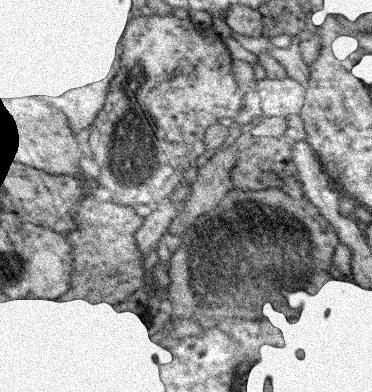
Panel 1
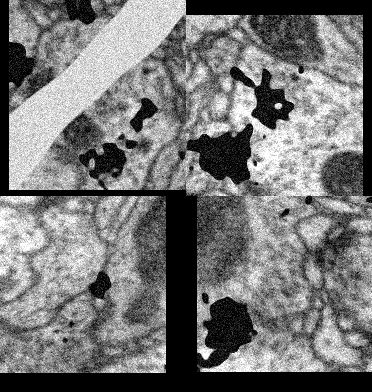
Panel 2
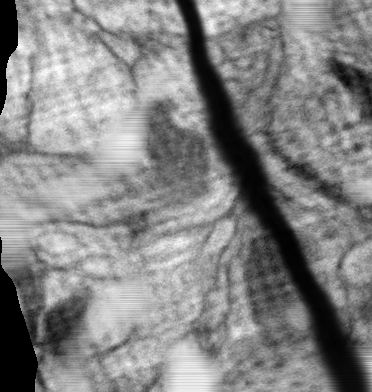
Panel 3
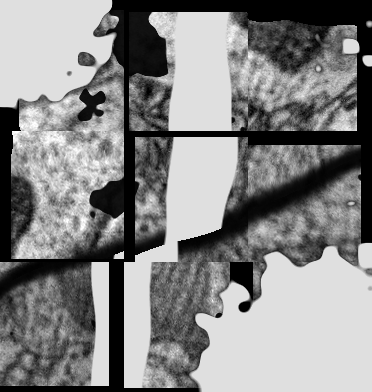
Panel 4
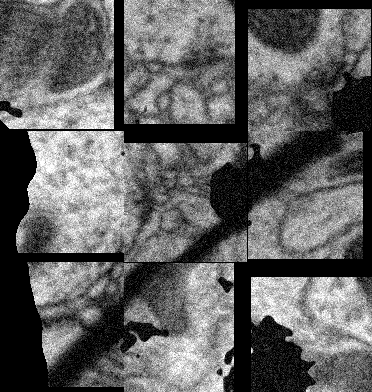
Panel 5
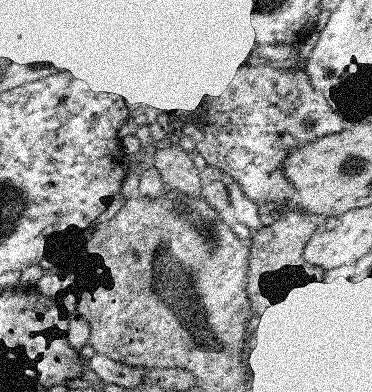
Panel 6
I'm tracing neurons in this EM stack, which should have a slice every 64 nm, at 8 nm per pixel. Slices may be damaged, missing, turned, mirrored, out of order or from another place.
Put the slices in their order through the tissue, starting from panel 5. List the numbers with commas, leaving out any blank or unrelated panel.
5, 6, 2, 4, 3, 1

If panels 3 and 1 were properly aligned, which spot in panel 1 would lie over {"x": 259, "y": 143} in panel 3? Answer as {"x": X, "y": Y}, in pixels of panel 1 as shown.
{"x": 293, "y": 123}

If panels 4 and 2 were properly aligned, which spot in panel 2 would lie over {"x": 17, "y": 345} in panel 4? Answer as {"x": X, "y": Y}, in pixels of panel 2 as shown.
{"x": 326, "y": 301}

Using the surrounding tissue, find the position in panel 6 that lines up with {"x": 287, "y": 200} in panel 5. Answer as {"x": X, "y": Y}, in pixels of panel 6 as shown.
{"x": 314, "y": 222}

